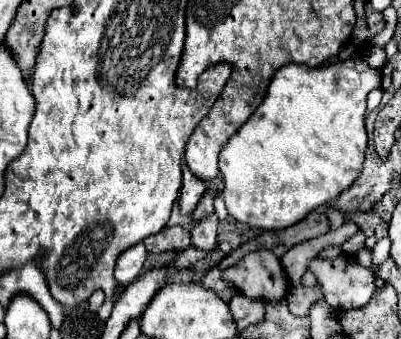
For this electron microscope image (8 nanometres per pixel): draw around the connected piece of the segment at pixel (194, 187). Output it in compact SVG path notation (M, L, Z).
M183 166L183 186L181 186L181 192L179 192L179 214L183 218L193 214L201 194L205 194L205 186L209 186L209 184L197 182L193 178L193 174L189 174L189 168Z

